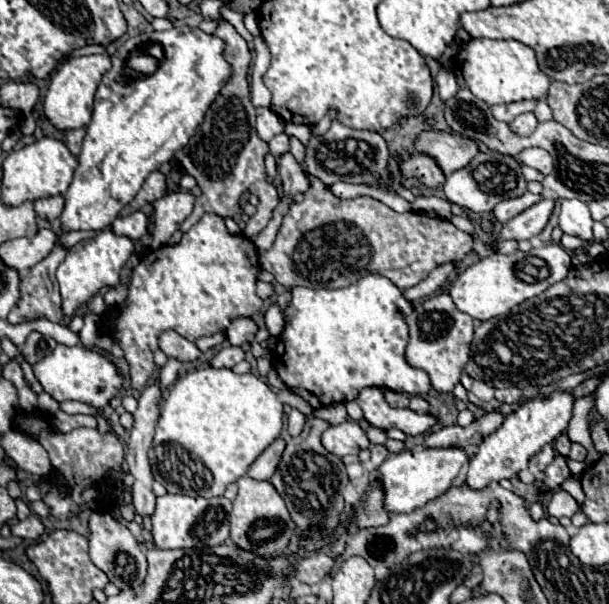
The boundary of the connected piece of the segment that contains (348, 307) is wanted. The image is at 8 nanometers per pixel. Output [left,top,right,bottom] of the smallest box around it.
[275,275,431,409]

